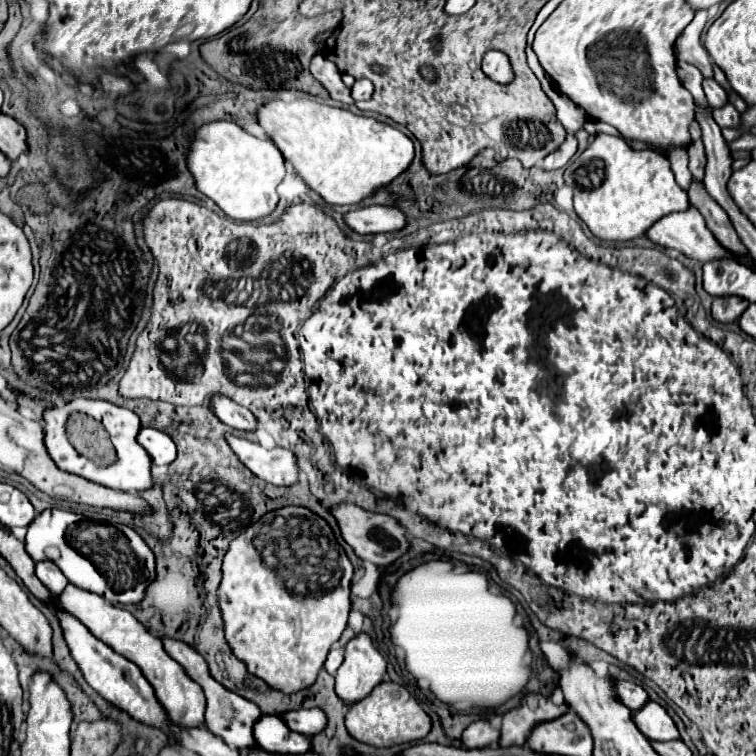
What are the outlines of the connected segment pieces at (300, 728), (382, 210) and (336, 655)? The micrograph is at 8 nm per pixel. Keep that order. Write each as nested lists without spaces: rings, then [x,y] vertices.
[[[297,709],[283,715],[289,729],[303,733],[303,735],[317,735],[327,725],[327,715],[321,709]]]
[[[363,207],[343,215],[345,225],[359,233],[359,235],[375,235],[375,233],[389,233],[399,231],[405,227],[405,215],[401,215],[393,207]]]
[[[333,645],[331,651],[329,651],[329,655],[327,655],[325,669],[327,669],[331,675],[335,675],[335,671],[341,667],[343,659],[345,659],[345,649],[343,649],[341,645]]]

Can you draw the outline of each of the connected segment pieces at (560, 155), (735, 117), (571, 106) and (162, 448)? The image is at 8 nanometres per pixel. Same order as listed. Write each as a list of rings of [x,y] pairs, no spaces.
[[[567,135],[565,143],[557,151],[553,151],[551,155],[547,155],[547,159],[541,163],[541,169],[553,171],[553,169],[565,167],[569,163],[569,159],[575,155],[575,151],[577,151],[577,139],[573,135]]]
[[[727,103],[725,107],[713,111],[713,119],[717,121],[719,127],[731,127],[731,129],[741,129],[741,115],[737,113],[737,109]]]
[[[527,47],[527,59],[529,59],[529,67],[531,67],[531,71],[537,75],[537,79],[539,79],[539,83],[541,83],[545,95],[553,101],[553,105],[555,105],[555,109],[557,109],[557,119],[561,121],[561,125],[563,125],[569,133],[575,133],[575,131],[583,129],[583,125],[585,125],[585,111],[583,111],[579,105],[575,105],[567,95],[563,95],[563,93],[555,87],[553,79],[551,79],[551,77],[543,71],[543,67],[539,65],[539,61],[537,61],[537,57],[533,55],[531,47]]]
[[[153,427],[141,429],[137,435],[137,441],[149,453],[153,465],[169,465],[177,457],[175,443],[165,433],[161,433]]]

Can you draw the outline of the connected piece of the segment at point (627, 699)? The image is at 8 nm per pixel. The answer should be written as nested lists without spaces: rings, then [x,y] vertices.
[[[613,681],[613,687],[615,687],[617,699],[621,699],[621,703],[625,703],[625,707],[629,707],[631,711],[637,711],[649,699],[645,689],[631,681]]]

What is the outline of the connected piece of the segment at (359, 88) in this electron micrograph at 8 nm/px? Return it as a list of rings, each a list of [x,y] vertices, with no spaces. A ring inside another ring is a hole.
[[[369,79],[355,81],[355,85],[351,89],[351,95],[353,95],[355,101],[367,101],[367,99],[371,99],[371,95],[373,95],[373,83]]]

